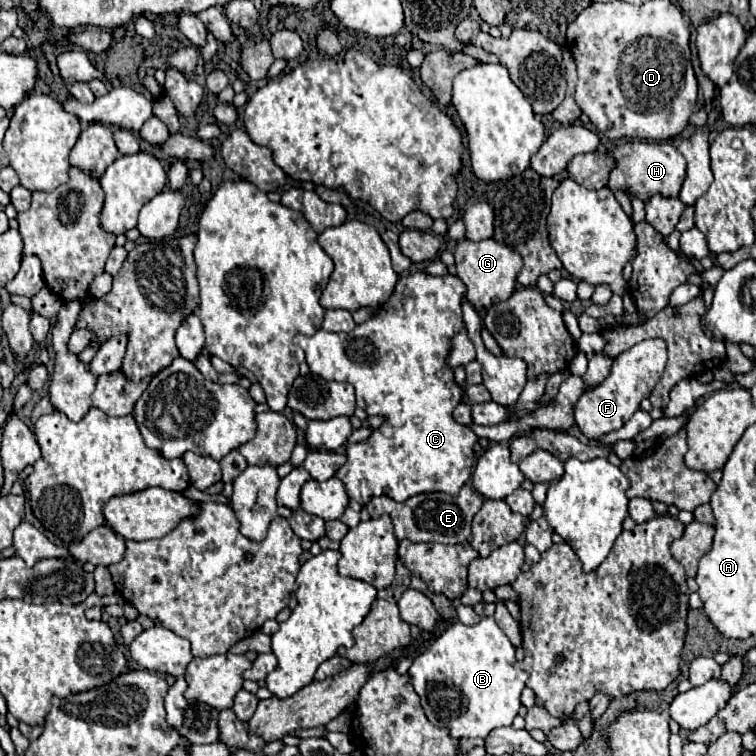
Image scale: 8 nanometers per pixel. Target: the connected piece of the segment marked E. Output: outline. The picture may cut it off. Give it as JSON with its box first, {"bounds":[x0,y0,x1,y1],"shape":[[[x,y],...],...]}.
{"bounds":[366,485,484,545],"shape":[[[464,485],[458,495],[448,495],[440,491],[432,493],[420,493],[410,497],[404,503],[396,503],[388,497],[372,497],[370,503],[366,505],[370,517],[380,517],[380,515],[390,515],[394,521],[394,533],[396,537],[410,539],[412,543],[444,543],[444,545],[456,545],[464,543],[470,539],[470,523],[472,517],[480,511],[484,503],[484,497],[470,485]]]}

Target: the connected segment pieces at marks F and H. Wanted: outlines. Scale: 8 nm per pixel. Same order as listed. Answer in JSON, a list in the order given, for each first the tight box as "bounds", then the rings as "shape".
[{"bounds":[574,339,666,439],"shape":[[[646,339],[636,343],[632,349],[620,353],[614,359],[610,375],[596,387],[586,389],[574,405],[574,421],[582,435],[598,439],[614,429],[620,429],[638,409],[640,401],[646,399],[658,383],[666,365],[666,343],[664,339]]]},{"bounds":[608,143,686,201],"shape":[[[626,143],[616,149],[612,149],[612,155],[616,159],[616,167],[610,173],[608,187],[610,189],[622,189],[638,195],[642,201],[646,201],[650,195],[660,193],[664,197],[676,197],[684,175],[686,175],[686,159],[672,143]]]}]

